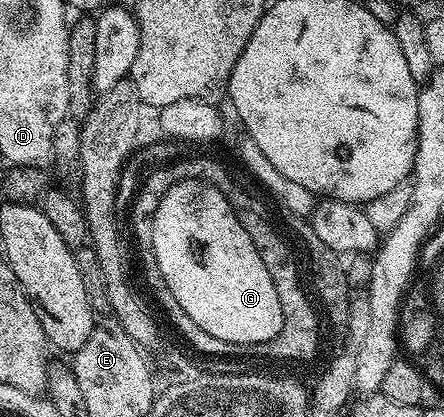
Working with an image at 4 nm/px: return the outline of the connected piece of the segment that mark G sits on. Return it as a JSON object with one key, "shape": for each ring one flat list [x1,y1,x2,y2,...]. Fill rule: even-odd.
{"shape":[[181,178,157,199,153,217,153,251,159,272,171,288,171,296,179,300,179,308,195,320,215,340,230,341,244,348,264,347,281,332,284,314,276,285,271,284,267,267,255,250,251,238,243,230,238,211,210,182,199,178]]}

